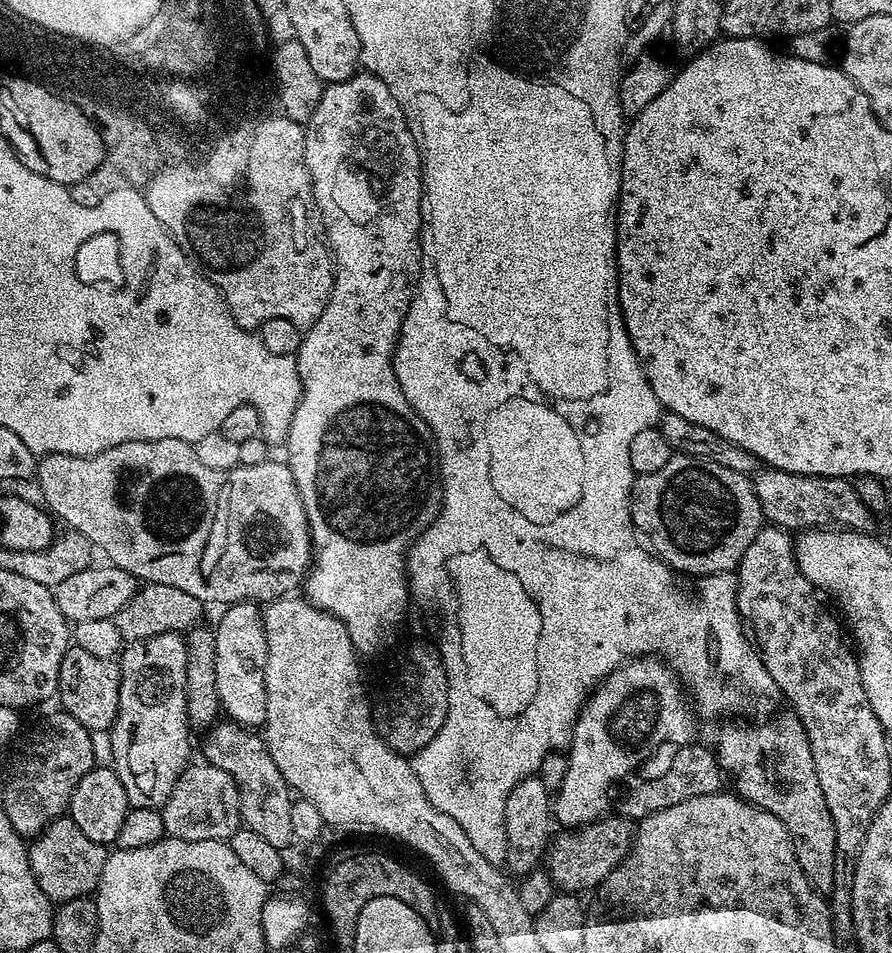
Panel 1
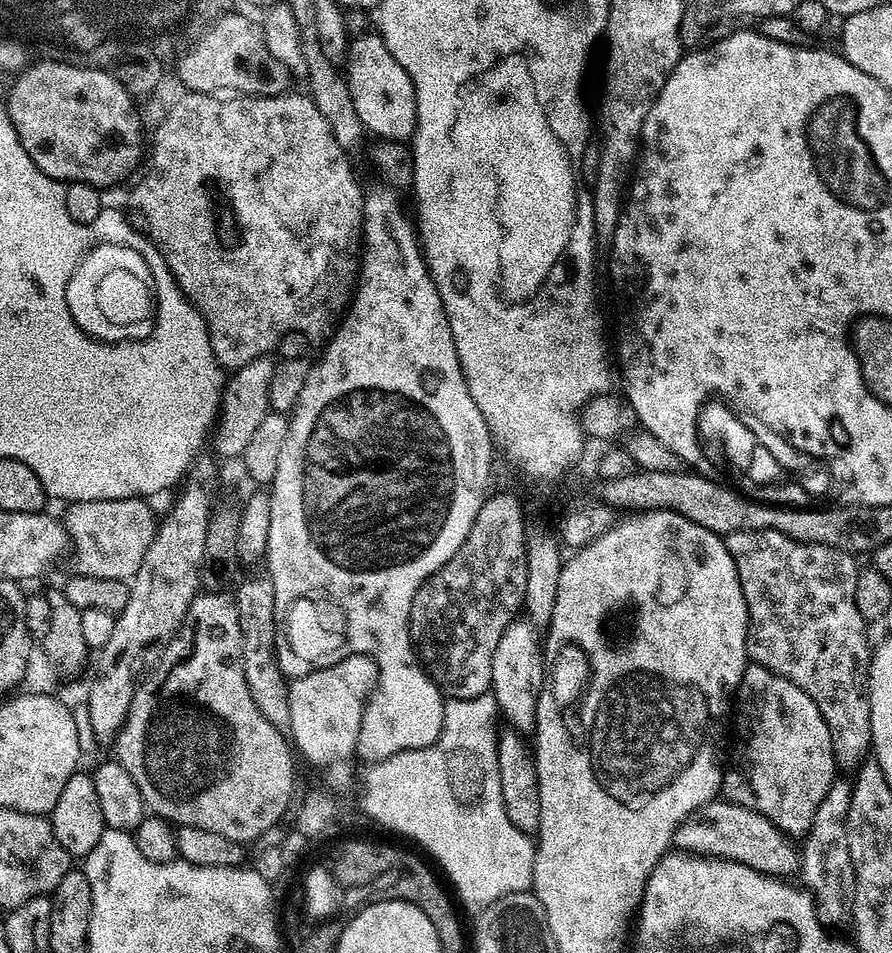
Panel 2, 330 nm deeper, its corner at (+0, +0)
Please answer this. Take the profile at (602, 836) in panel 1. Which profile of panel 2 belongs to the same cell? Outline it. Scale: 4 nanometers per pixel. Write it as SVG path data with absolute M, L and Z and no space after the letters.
M723 798L711 800L706 806L691 812L677 826L676 832L672 836L672 843L682 852L690 852L694 856L718 856L722 860L733 860L777 878L792 878L800 871L801 849L797 845L796 848L792 845L795 843L787 834L778 830L778 826L774 822L770 822L770 818L766 818L761 812L755 812L746 806L732 804Z

